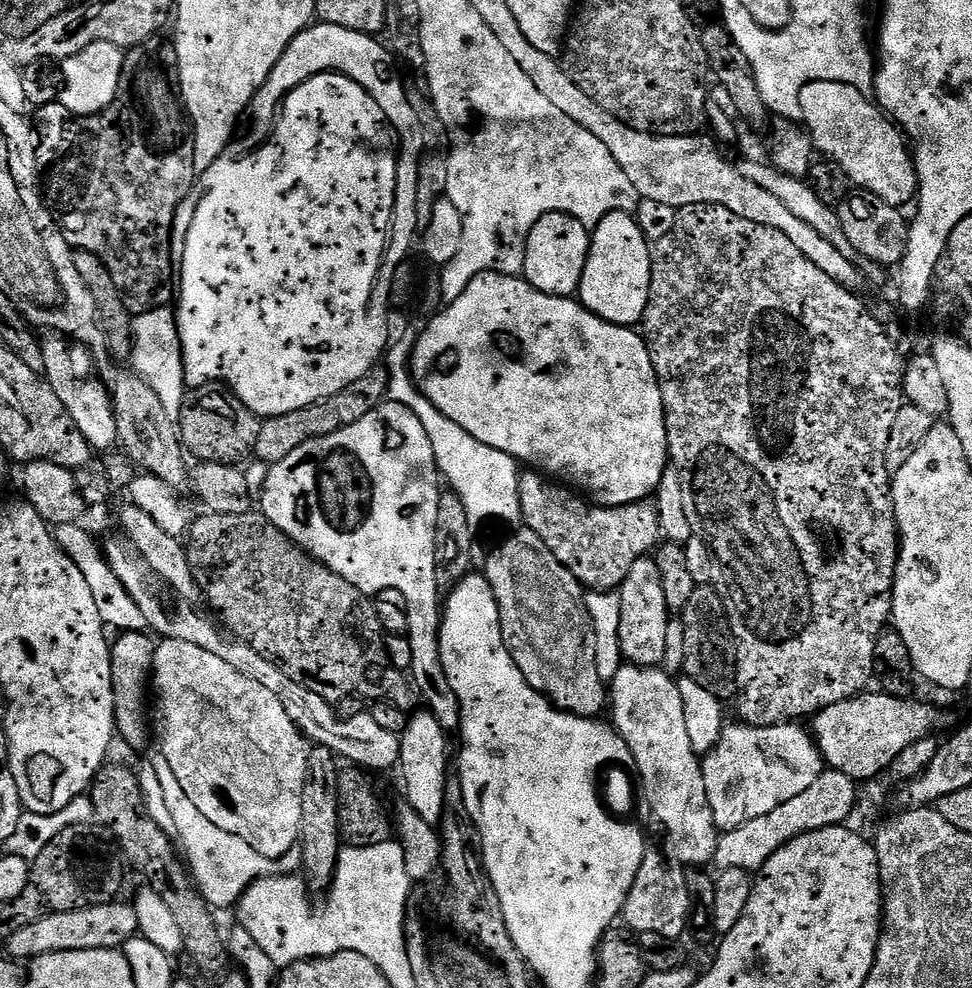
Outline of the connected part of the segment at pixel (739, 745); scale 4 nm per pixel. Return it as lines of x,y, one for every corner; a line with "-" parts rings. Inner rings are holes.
796,722
775,724
769,728
753,728
751,724
735,723
725,727
716,749
707,753
702,760
706,798
710,798
710,810
721,833
738,830
738,826
746,826
746,822
762,818
762,814
770,814
770,810
778,810
778,806
790,802
790,798
795,798
802,794
802,790
818,782
820,775
826,771
824,757
807,727

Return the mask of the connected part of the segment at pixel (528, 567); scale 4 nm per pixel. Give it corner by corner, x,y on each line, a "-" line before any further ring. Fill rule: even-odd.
521,530
489,554
482,575
494,590
504,644
508,653
516,659
518,670
522,670
526,682
530,682
534,690
547,696
563,712
589,718
599,717
600,711
606,708
606,681
598,678
594,626
586,610
585,589
576,581
574,574
570,574
570,570
566,570
566,566
562,566
554,554
550,554
546,542
542,542
538,534

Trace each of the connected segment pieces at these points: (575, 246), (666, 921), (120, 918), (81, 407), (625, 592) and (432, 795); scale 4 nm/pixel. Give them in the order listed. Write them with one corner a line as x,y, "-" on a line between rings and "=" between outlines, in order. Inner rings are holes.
551,212
530,230
526,242
523,279
547,296
575,297
580,291
582,270
588,261
590,230
568,212
=
645,851
642,866
638,866
638,874
634,878
634,886
630,886
628,891
622,920
633,928
633,933
649,932
676,942
681,939
679,936
683,934
684,927
689,927
694,909
686,886
685,869
665,856
660,852
=
113,902
102,906
90,906
82,910
66,910
46,914
30,926
22,926
18,934
9,938
7,955
16,962
31,962
46,954
55,952
73,952
74,950
113,950
123,949
128,939
134,938
140,931
138,914
131,903
=
63,334
45,335
40,345
44,351
43,375
54,394
62,398
62,406
66,406
70,418
74,418
74,426
82,430
82,438
86,438
86,442
97,453
111,453
118,440
116,413
112,411
112,393
108,391
107,383
96,377
96,368
92,365
92,356
87,346
84,342
73,342
=
645,558
630,566
630,574
620,583
620,613
622,622
618,626
621,657
629,665
655,668
663,665
666,654
666,626
670,613
666,606
665,591
655,559
=
421,710
409,719
400,736
400,763
398,772
404,775
406,802
422,818
436,826
446,815
444,803
448,800
448,740
438,724
438,718
429,710

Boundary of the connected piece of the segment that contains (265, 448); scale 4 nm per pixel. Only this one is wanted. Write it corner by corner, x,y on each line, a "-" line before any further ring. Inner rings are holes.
377,366
370,369
358,382
346,386
338,394
334,394
329,400
318,402
314,406
306,406
302,410
294,410
294,414
282,414
281,416
269,416
261,423
258,430
258,442
254,453
255,459
269,466
282,462
302,442
310,442
314,438
326,438
326,434
334,434
346,426
354,426
361,418
366,418
370,410
385,403
388,394
388,369

